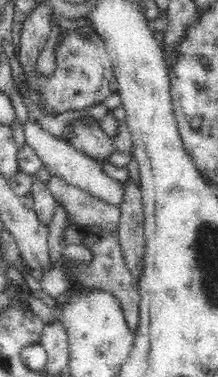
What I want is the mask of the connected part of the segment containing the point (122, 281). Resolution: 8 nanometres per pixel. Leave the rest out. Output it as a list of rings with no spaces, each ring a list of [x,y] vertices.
[[[87,229],[87,230],[91,230],[91,232],[94,233],[94,236],[97,236],[100,238],[97,239],[96,237],[94,237],[93,239],[89,239],[89,248],[91,248],[90,251],[94,255],[93,263],[91,263],[91,265],[89,265],[89,267],[87,267],[87,269],[83,269],[83,275],[81,275],[81,280],[85,280],[85,282],[89,282],[89,284],[91,284],[91,286],[97,286],[97,288],[105,288],[105,290],[111,290],[111,292],[113,292],[117,296],[117,298],[119,298],[119,300],[121,300],[121,304],[123,304],[123,310],[125,310],[125,318],[126,318],[127,324],[130,327],[130,330],[132,332],[135,332],[140,323],[140,305],[141,305],[140,288],[139,288],[138,282],[134,281],[131,271],[127,268],[127,265],[124,263],[124,258],[122,255],[122,250],[121,250],[121,247],[119,244],[118,237],[116,237],[116,235],[101,235],[98,233],[98,231],[92,231],[92,229]]]

